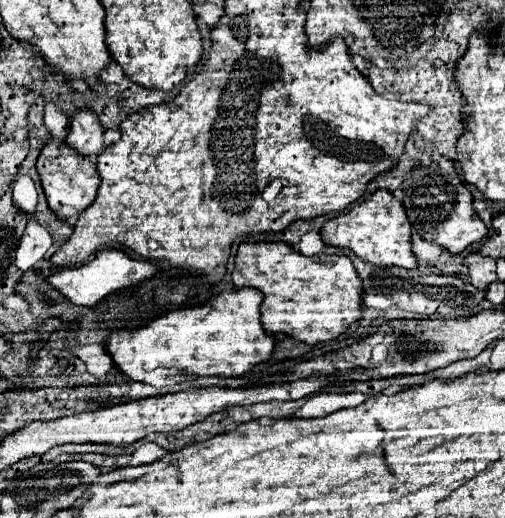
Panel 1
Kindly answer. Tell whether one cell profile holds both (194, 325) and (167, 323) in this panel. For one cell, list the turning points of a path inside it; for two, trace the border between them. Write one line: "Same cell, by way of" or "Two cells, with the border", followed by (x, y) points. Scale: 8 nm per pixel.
Same cell, by way of (168, 322)

